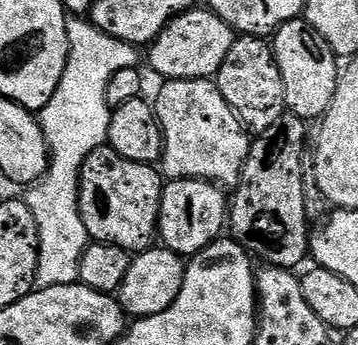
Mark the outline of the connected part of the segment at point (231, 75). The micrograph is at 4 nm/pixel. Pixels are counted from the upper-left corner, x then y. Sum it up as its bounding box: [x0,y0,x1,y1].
[217,36,288,135]

